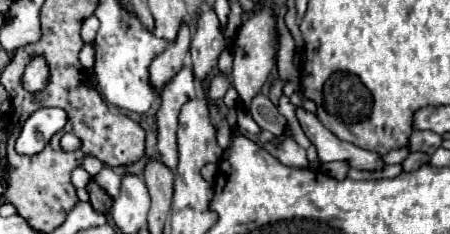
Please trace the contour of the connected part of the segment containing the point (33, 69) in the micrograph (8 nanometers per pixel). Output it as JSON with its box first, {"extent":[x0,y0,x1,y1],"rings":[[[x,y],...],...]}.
{"extent":[21,55,49,93],"rings":[[[37,55],[29,61],[29,65],[25,67],[25,73],[21,77],[23,89],[29,93],[37,93],[43,91],[49,83],[49,65],[45,61],[43,55]]]}

